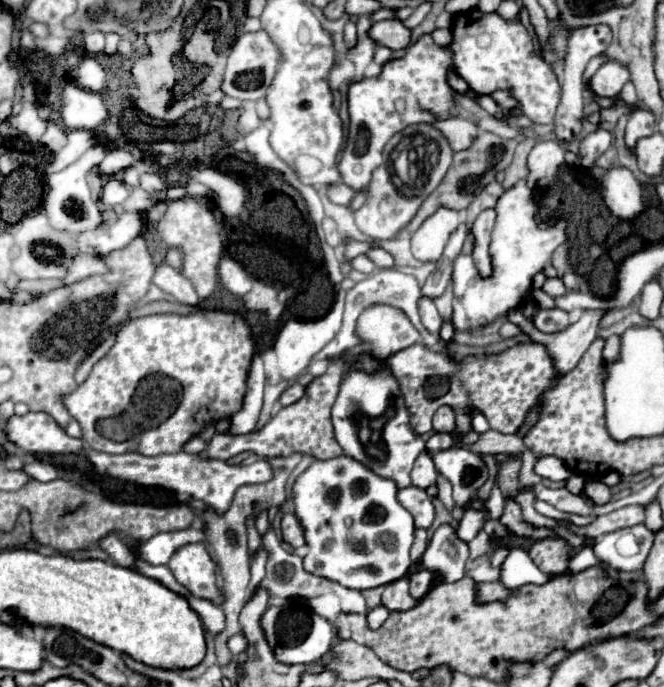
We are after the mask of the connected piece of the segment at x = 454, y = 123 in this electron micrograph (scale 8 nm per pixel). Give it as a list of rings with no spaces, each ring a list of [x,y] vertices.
[[[450,116],[448,120],[438,120],[434,124],[436,124],[436,128],[440,128],[444,132],[444,136],[452,144],[454,152],[470,148],[478,136],[478,126],[470,120],[462,120],[460,116]]]

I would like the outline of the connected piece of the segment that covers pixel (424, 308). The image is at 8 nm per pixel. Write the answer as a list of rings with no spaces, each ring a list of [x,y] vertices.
[[[422,296],[422,298],[418,300],[418,310],[420,310],[422,324],[424,324],[430,332],[438,334],[438,330],[440,330],[440,326],[442,326],[442,318],[440,318],[440,314],[438,314],[438,310],[436,310],[432,298]]]

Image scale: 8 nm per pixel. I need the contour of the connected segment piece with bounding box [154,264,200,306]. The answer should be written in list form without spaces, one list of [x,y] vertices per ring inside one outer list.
[[[168,264],[158,266],[158,270],[154,274],[154,284],[160,290],[164,290],[166,294],[174,296],[174,300],[184,304],[184,306],[198,306],[198,302],[200,302],[200,298],[198,298],[194,286],[190,284],[190,280],[184,278],[178,270],[174,270]]]

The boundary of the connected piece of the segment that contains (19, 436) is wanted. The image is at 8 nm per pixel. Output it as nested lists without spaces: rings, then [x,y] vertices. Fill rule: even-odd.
[[[44,412],[10,416],[4,426],[4,434],[8,442],[30,454],[68,454],[82,450],[82,440],[70,438],[52,420],[52,416]]]

